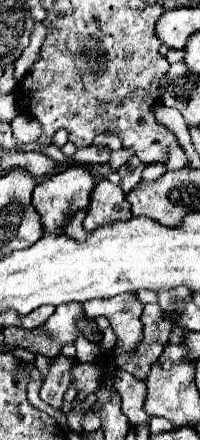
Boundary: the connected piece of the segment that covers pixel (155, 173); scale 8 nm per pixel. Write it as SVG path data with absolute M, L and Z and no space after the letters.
M154 162L154 164L148 164L148 166L144 168L142 178L144 178L146 182L154 182L154 180L158 180L164 172L166 172L166 166L160 164L160 162Z

